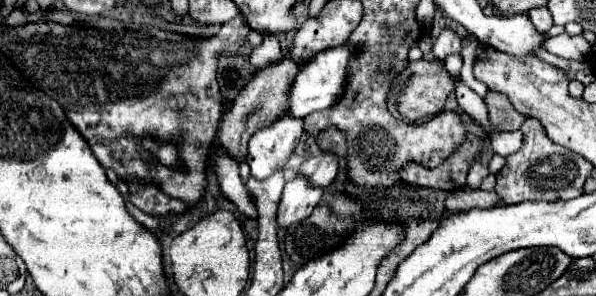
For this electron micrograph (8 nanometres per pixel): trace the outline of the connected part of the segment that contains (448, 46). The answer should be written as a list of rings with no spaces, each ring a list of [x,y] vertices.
[[[444,29],[444,31],[440,33],[440,37],[436,39],[436,43],[434,43],[434,47],[432,47],[432,53],[434,53],[436,61],[444,63],[444,59],[446,59],[448,55],[460,53],[460,49],[462,49],[462,47],[460,47],[460,35],[454,33],[454,31],[450,31],[450,29]]]

